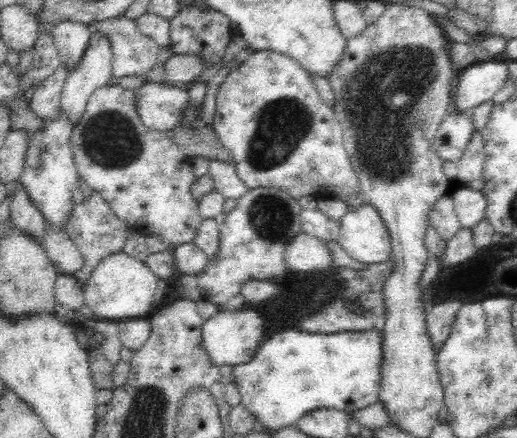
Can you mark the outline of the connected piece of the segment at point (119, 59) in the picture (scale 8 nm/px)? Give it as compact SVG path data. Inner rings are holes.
M123 16L91 25L92 33L105 34L111 42L114 81L125 75L142 75L157 65L160 47L153 38L141 34L135 21Z

